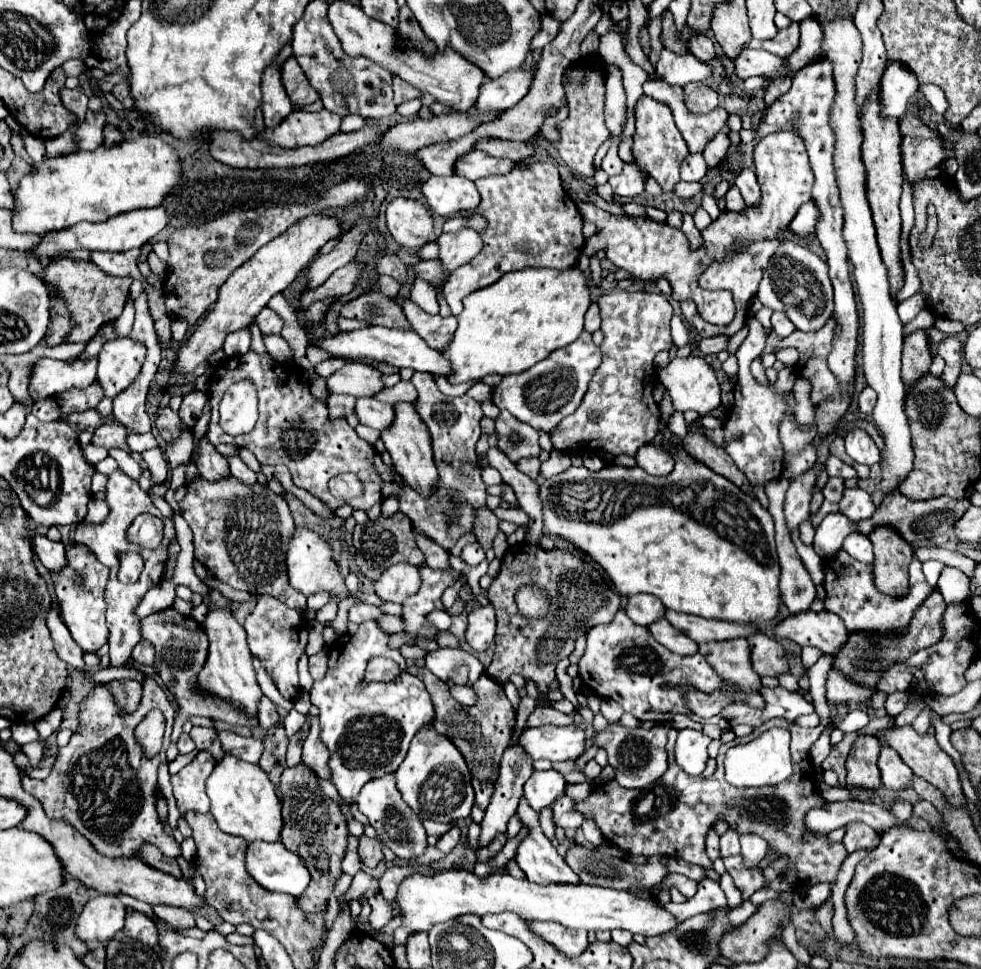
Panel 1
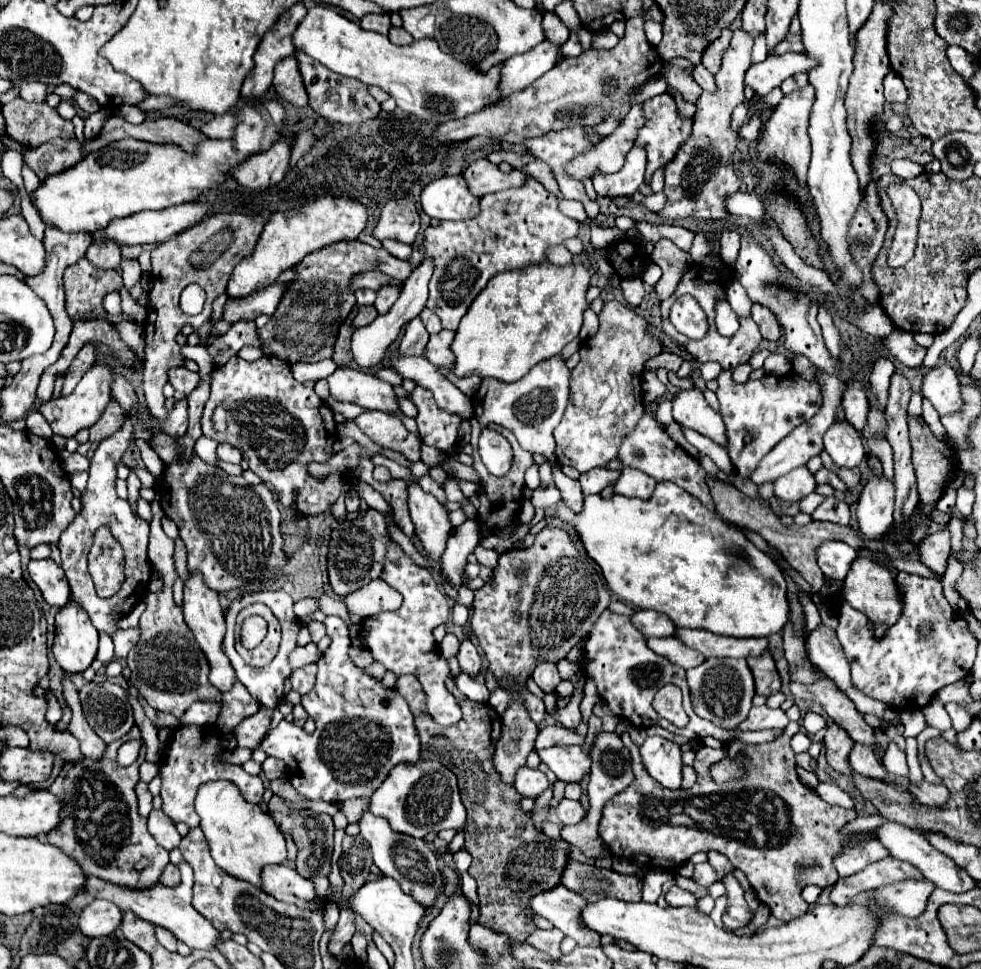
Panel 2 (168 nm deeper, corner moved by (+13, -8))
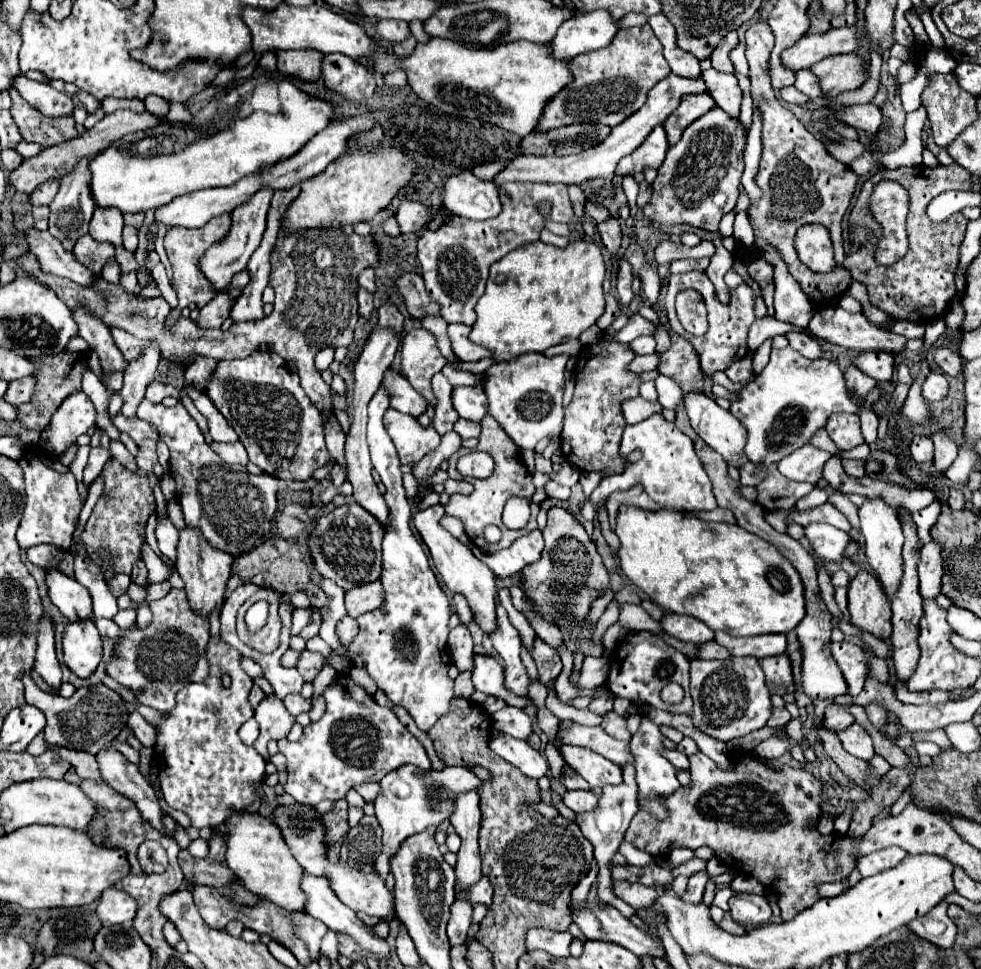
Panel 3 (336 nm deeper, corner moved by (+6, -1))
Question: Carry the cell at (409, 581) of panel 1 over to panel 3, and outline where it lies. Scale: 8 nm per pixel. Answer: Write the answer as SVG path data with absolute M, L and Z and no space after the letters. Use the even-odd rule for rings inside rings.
M379 580L345 592L345 608L347 608L347 614L353 618L379 608L381 600L383 600L383 588Z

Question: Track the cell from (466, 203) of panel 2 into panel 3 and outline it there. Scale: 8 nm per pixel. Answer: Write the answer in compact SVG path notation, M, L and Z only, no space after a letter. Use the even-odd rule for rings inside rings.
M471 172L451 176L443 184L443 204L457 216L471 220L489 220L501 212L499 186L485 182Z

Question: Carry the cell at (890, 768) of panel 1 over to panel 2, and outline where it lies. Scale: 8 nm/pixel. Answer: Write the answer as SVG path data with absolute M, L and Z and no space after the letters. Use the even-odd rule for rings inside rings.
M856 743L850 753L850 765L854 771L858 771L860 775L864 775L868 779L878 779L878 781L890 783L890 773L880 763L880 759L872 751L872 747L864 747L864 745Z

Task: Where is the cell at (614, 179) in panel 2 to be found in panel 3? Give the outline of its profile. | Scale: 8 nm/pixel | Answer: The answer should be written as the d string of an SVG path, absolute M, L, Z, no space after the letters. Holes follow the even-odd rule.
M657 124L651 134L645 138L645 142L633 150L633 154L625 156L615 174L619 176L625 176L625 174L633 174L633 172L643 172L645 166L651 166L651 168L659 168L661 162L665 160L665 152L669 148L669 142L667 142L667 134L665 134L665 126L663 124Z

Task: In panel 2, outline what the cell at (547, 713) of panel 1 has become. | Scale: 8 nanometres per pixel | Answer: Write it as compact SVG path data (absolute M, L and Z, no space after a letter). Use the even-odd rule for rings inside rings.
M546 725L538 733L536 749L554 747L554 745L582 745L582 743L584 739L574 729L566 729L562 725Z

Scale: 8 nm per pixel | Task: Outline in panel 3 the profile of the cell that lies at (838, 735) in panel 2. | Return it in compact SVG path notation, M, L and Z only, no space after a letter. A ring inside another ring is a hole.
M831 702L827 708L825 708L825 726L833 732L837 732L837 728L847 728L849 724L855 722L855 718L851 716L851 712L843 706L837 706L835 702Z

